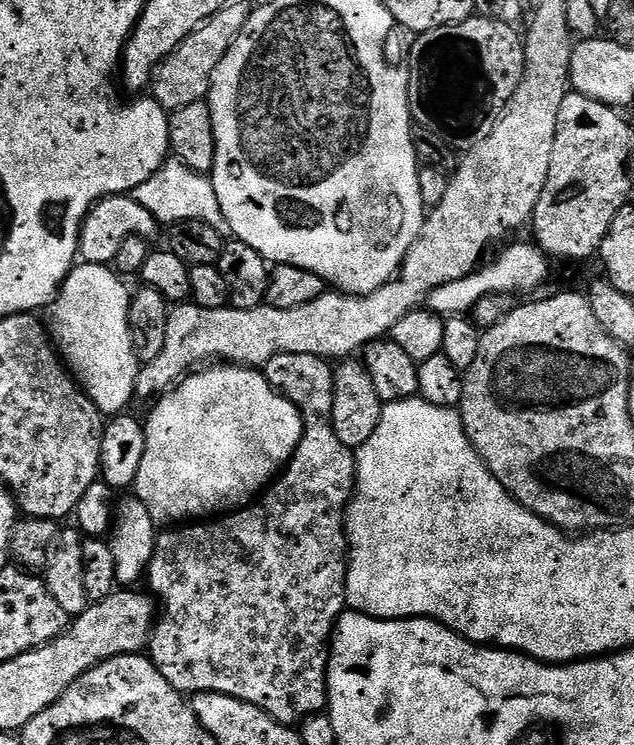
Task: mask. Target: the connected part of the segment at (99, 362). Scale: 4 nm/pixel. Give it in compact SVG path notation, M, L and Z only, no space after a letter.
M81 263L73 267L67 279L61 284L56 299L47 309L48 316L46 315L51 339L62 353L65 365L70 366L84 393L91 398L94 406L102 414L123 413L127 409L124 407L130 402L133 403L136 379L142 367L136 356L136 347L132 341L132 331L128 321L130 288L123 283L127 284L111 267L103 264Z

